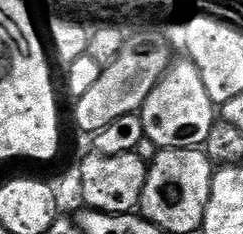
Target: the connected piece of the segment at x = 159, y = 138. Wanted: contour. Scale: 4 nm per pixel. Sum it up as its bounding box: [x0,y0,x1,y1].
[139,60,215,150]

